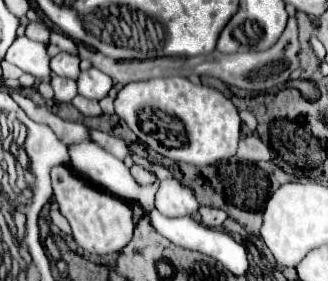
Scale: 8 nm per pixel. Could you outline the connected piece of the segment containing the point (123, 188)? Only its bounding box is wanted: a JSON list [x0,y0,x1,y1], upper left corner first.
[68,140,159,214]

